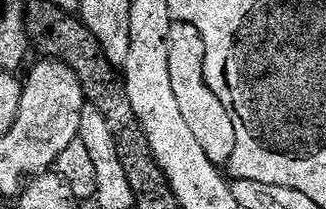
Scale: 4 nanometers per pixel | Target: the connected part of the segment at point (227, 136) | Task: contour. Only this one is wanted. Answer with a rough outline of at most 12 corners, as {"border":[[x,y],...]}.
{"border":[[171,23],[176,102],[208,162],[229,165],[236,126],[204,78],[204,38]]}

